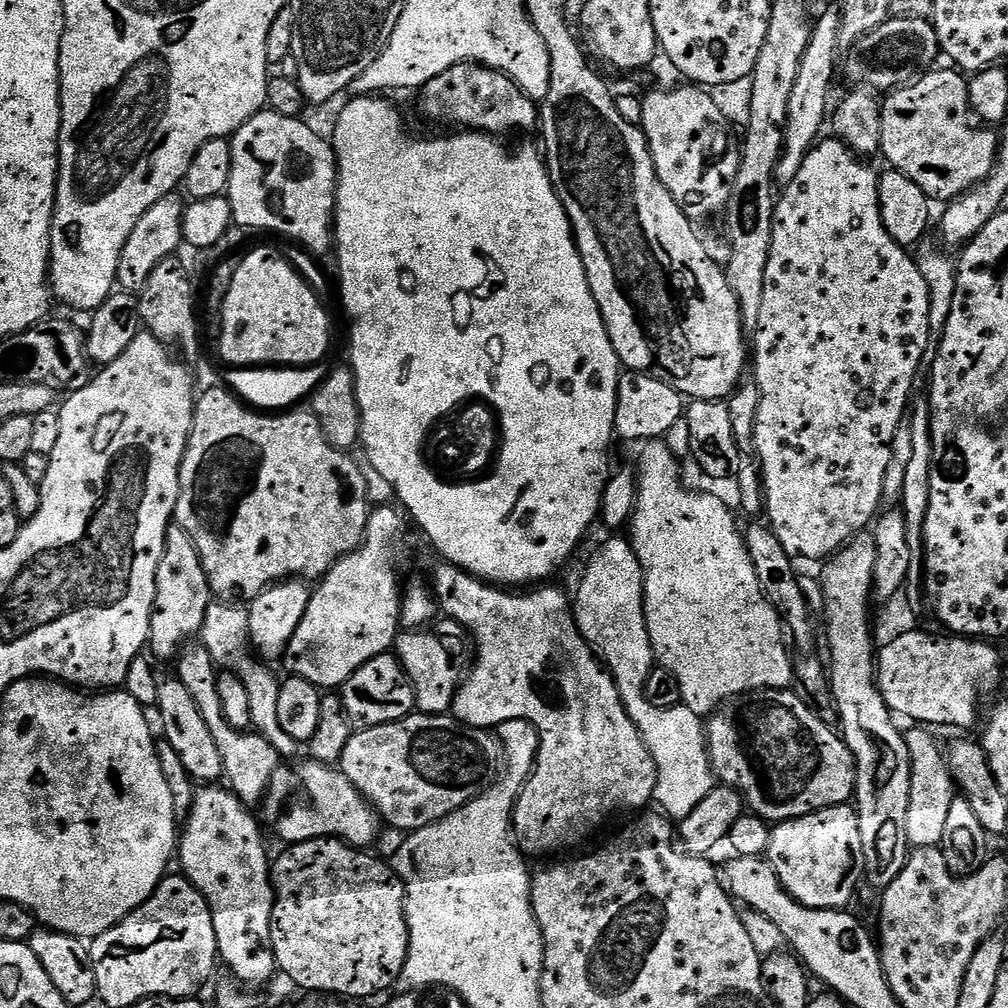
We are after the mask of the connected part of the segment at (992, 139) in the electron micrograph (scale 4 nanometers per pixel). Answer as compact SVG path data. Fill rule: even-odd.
M951 67L939 68L883 97L879 155L885 156L895 171L916 183L929 201L951 202L981 183L992 171L998 159L998 136L987 127L977 127L975 132L968 125L968 80Z

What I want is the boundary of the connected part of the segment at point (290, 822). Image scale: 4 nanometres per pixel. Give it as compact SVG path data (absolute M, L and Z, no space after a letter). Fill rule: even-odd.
M311 758L305 761L305 764L295 765L296 776L288 780L289 786L292 787L292 801L285 812L280 812L280 804L272 794L265 795L262 801L264 816L276 827L277 834L284 839L283 843L301 844L307 840L335 838L357 850L372 846L368 844L375 842L376 824L378 825L378 817L373 812L372 805L364 799L362 793L339 767L320 764Z

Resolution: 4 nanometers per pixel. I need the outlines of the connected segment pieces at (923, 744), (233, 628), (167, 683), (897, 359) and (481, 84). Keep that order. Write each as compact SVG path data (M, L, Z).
M924 726L913 727L913 732L907 733L906 739L910 758L912 759L912 777L910 778L910 810L906 814L906 834L912 848L934 848L942 842L942 834L946 831L946 817L950 814L950 802L954 795L952 773L948 771L948 761L942 751L942 744L931 736Z
M213 602L208 605L204 624L198 633L199 643L210 654L210 658L221 669L233 672L246 686L246 694L250 694L250 718L252 728L261 736L265 736L274 746L276 753L285 761L295 761L296 755L302 752L301 741L290 738L286 730L278 723L278 690L282 683L281 677L271 672L269 665L258 662L254 649L248 638L248 609L239 604Z
M179 678L160 680L158 698L155 707L160 708L160 724L164 727L163 739L174 746L178 758L182 758L182 766L192 775L193 781L204 786L212 786L223 777L222 754L218 754L218 746L214 743L214 734L210 734L210 726L206 726L206 718L202 718L202 710L198 710L198 702L194 702L194 694Z
M821 139L807 152L802 166L798 166L798 174L794 174L794 178L789 184L783 185L779 193L772 219L770 262L766 262L766 282L762 286L762 310L758 314L756 331L750 336L751 351L752 348L756 351L754 379L760 391L755 459L760 465L760 479L764 481L766 523L778 538L778 542L782 542L786 554L790 554L796 562L827 561L852 537L861 535L875 521L882 508L880 503L885 503L886 500L886 466L890 463L894 434L898 426L905 423L910 397L913 395L912 383L920 372L920 363L923 362L924 351L928 348L928 336L933 335L930 326L930 290L926 286L926 278L919 263L913 257L912 260L908 257L909 249L894 242L894 238L886 234L886 226L880 213L880 177L877 169L867 168L864 165L867 163L861 157L855 156L840 140L827 139Z
M455 64L450 70L438 74L438 78L434 78L430 83L425 84L422 89L422 95L424 95L424 108L430 115L437 116L440 120L449 120L452 124L460 124L456 126L459 126L464 130L475 130L500 138L503 137L503 132L524 132L527 128L535 129L538 124L537 101L531 100L531 98L529 98L529 96L527 96L527 94L523 92L505 72L498 72L495 68L486 68L482 64Z

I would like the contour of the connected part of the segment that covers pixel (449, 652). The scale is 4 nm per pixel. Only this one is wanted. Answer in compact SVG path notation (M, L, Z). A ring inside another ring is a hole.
M444 622L441 636L432 630L400 630L396 634L394 655L412 683L417 709L429 716L445 715L452 707L464 676L464 663L470 660L470 640L455 622Z

